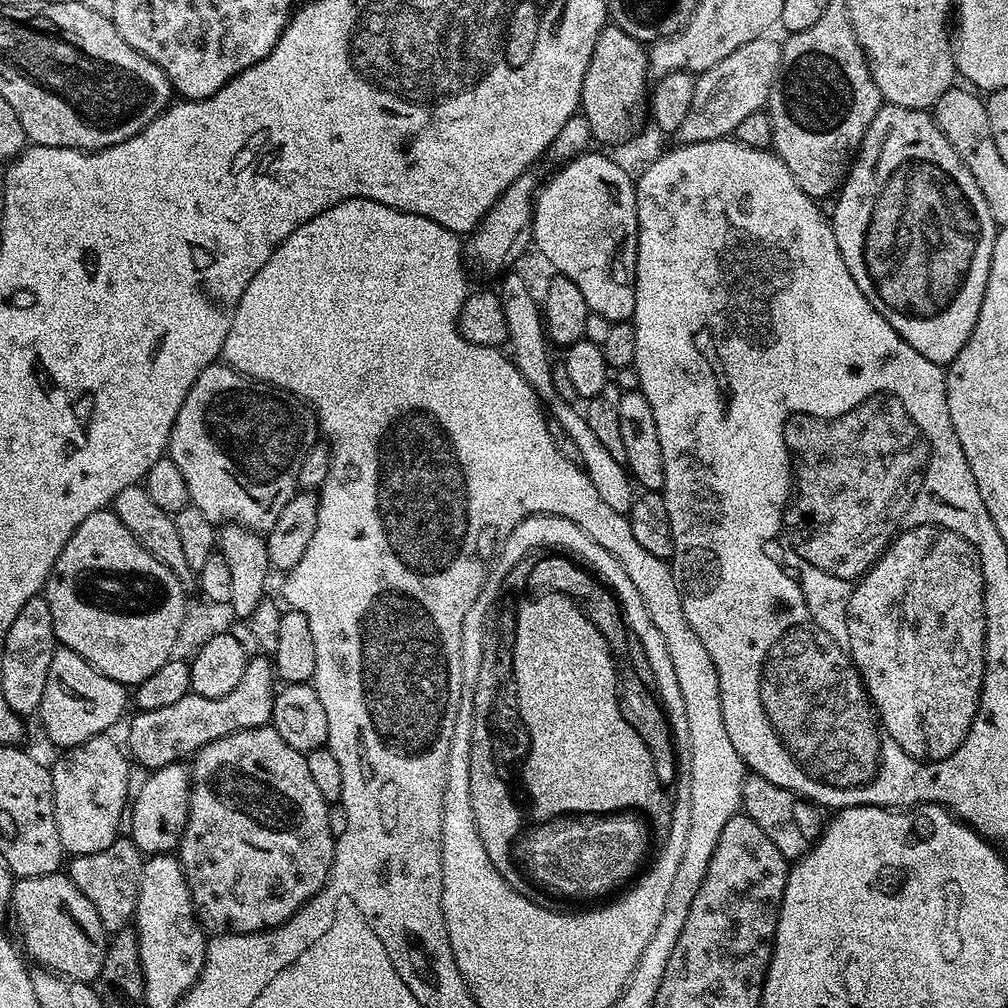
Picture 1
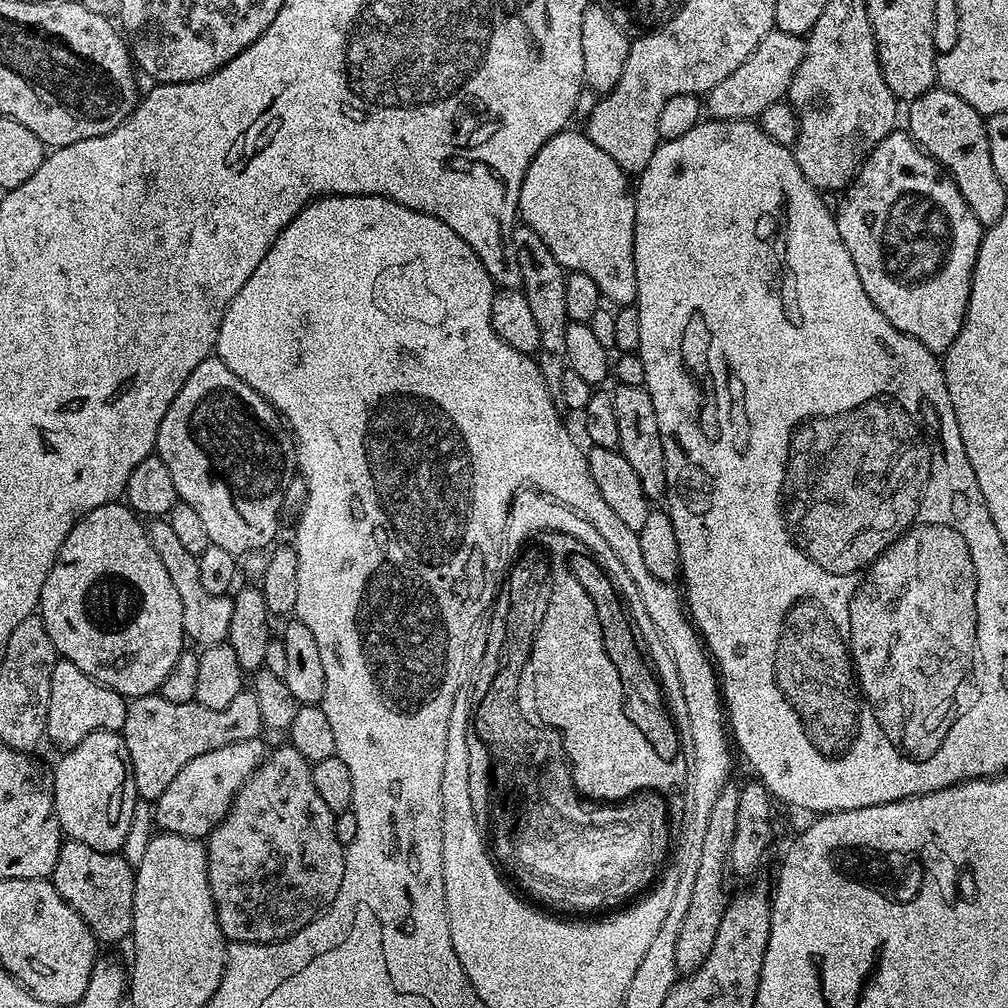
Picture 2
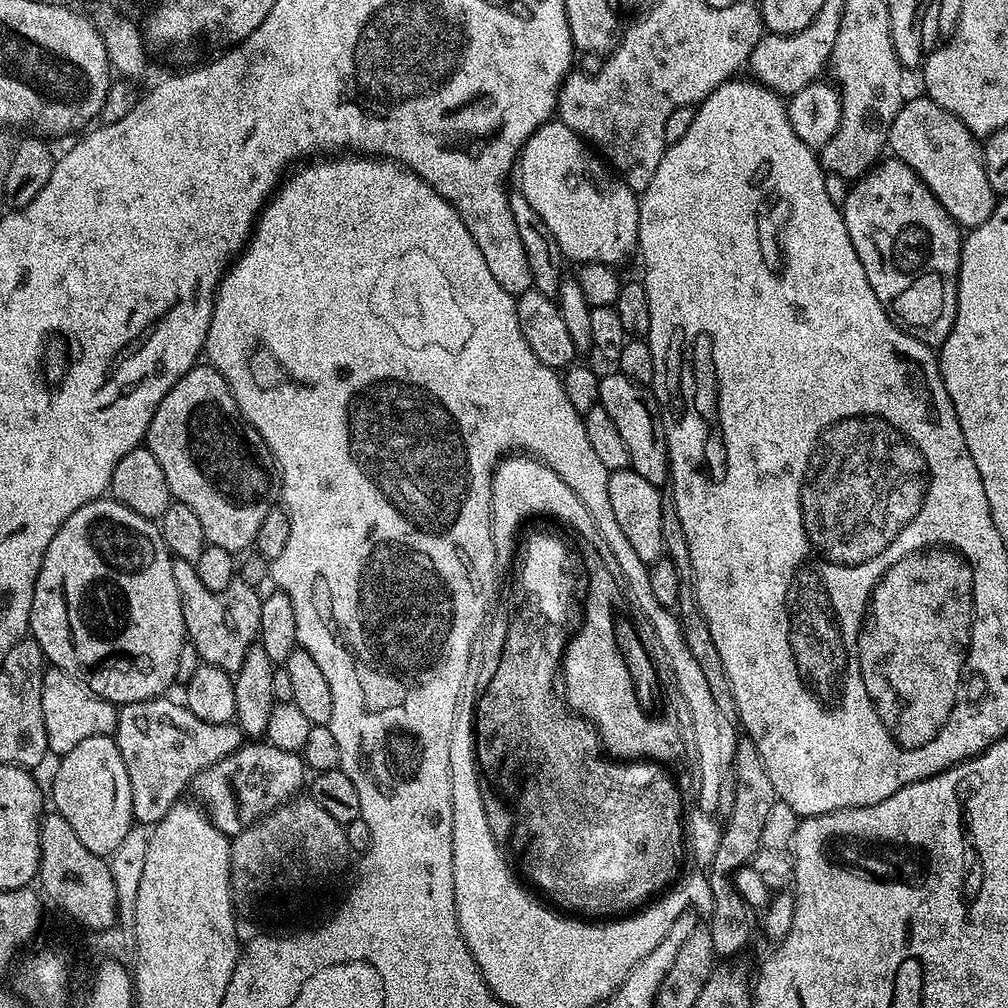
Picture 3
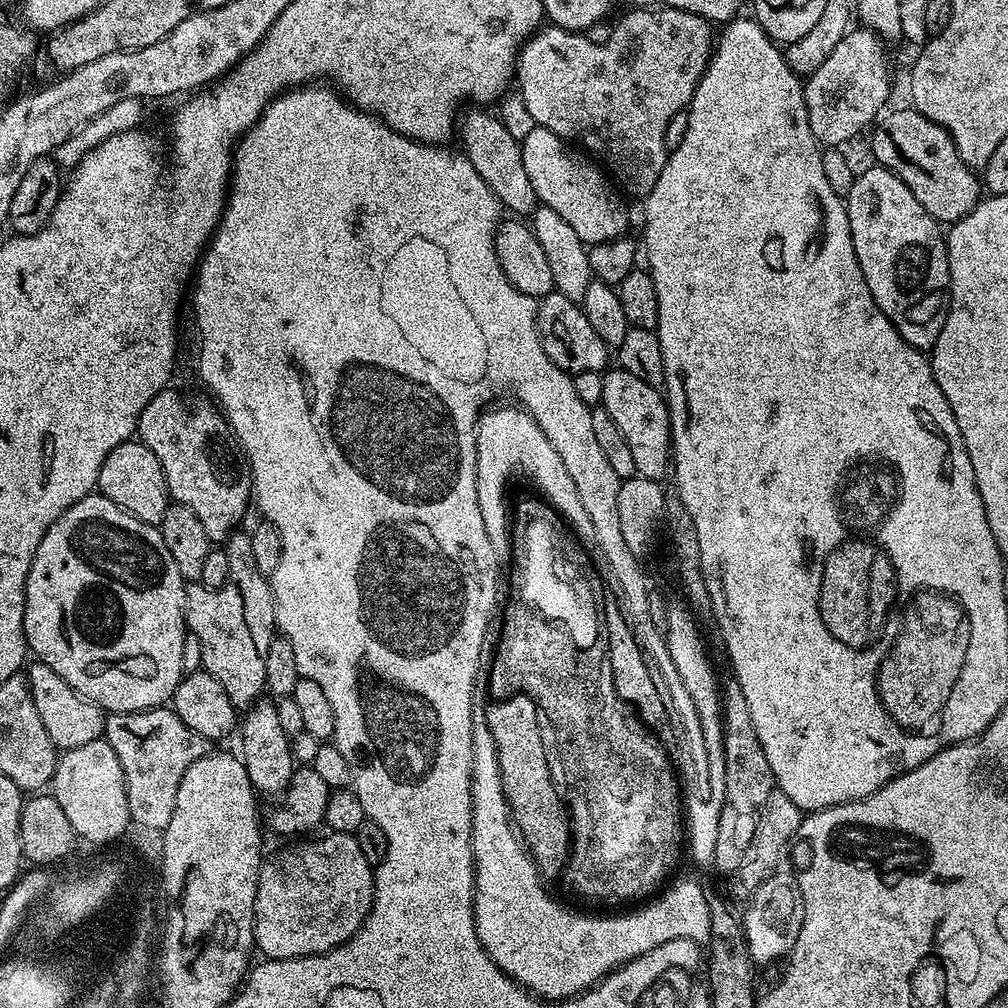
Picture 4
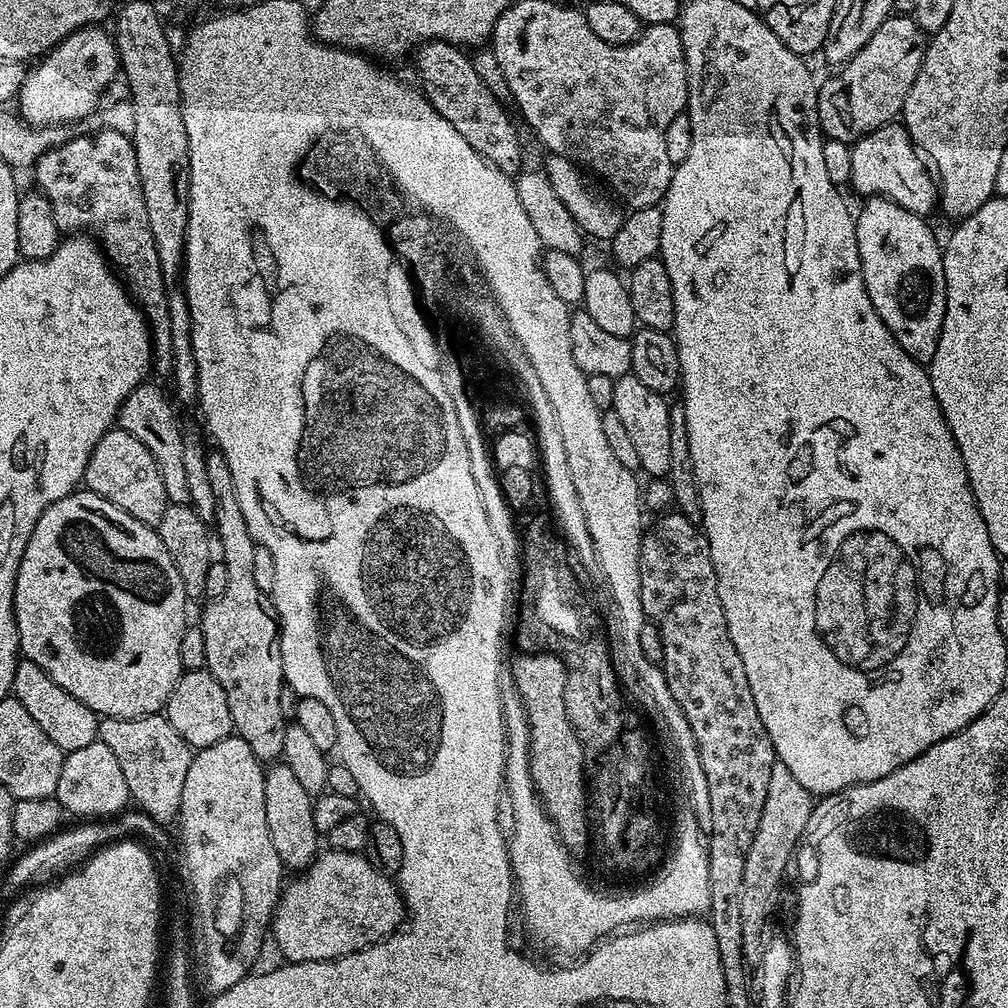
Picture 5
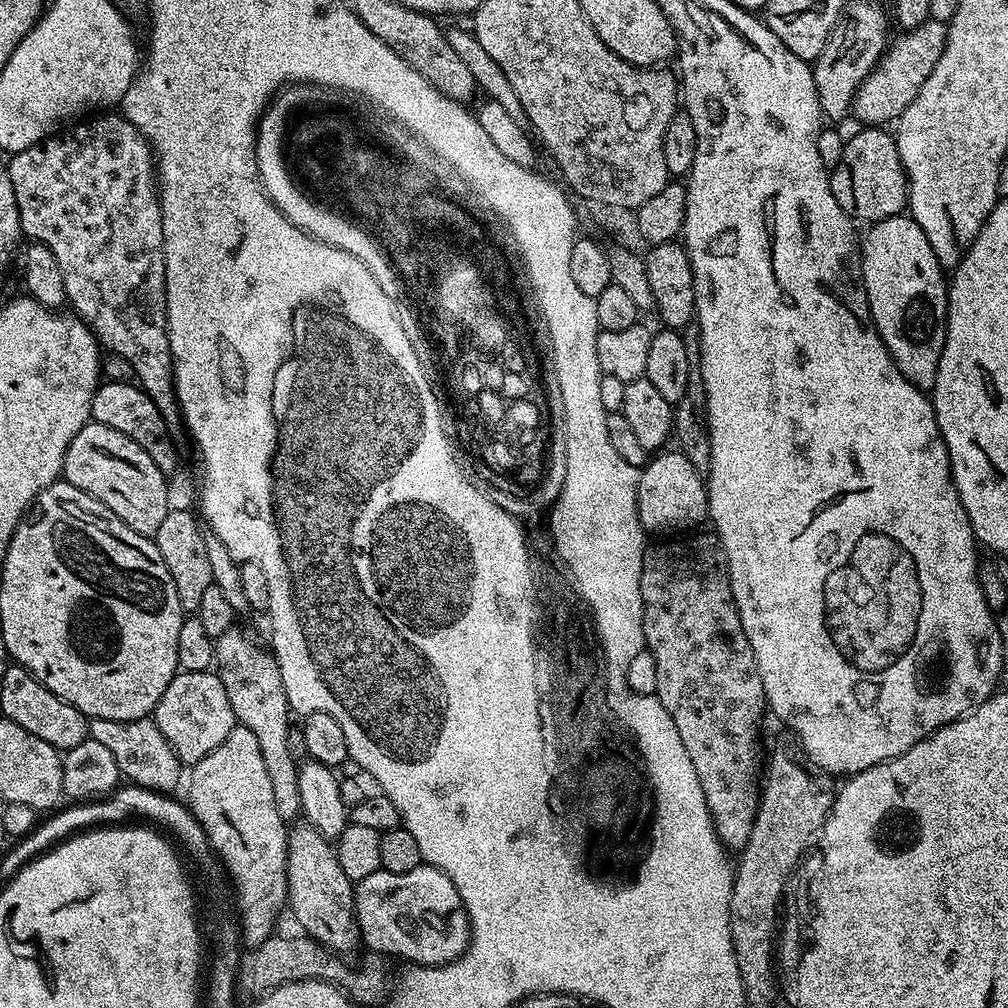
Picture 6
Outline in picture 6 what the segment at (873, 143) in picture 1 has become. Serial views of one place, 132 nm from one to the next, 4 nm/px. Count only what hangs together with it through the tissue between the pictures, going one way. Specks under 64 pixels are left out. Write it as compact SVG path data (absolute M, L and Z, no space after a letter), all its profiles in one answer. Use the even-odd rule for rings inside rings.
M901 214L875 221L868 233L862 236L860 274L864 277L864 289L870 306L870 314L888 353L894 358L898 370L915 388L930 390L938 370L938 358L942 358L942 346L948 325L948 286L945 269L938 262L934 250L922 234L922 226L911 215Z

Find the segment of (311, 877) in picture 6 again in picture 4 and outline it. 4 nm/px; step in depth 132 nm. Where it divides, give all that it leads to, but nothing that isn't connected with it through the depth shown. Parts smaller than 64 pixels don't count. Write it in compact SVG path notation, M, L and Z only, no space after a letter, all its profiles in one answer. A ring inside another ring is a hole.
M259 699L248 707L238 724L238 737L240 736L238 752L246 766L253 789L261 797L283 797L292 784L292 773L294 771L294 763L292 764L293 741L288 732L282 730L282 721L278 718L276 705L275 699Z

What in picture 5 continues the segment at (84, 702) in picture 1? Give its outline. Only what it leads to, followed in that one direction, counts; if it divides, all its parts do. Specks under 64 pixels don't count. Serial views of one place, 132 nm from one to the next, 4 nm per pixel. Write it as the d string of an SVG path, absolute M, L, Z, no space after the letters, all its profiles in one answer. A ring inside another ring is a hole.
M19 659L14 670L14 682L12 683L11 695L16 697L18 702L22 702L22 707L34 717L34 722L38 722L45 734L58 746L64 753L82 750L82 746L90 746L100 735L100 720L90 706L78 702L74 694L66 694L42 666L26 659Z

